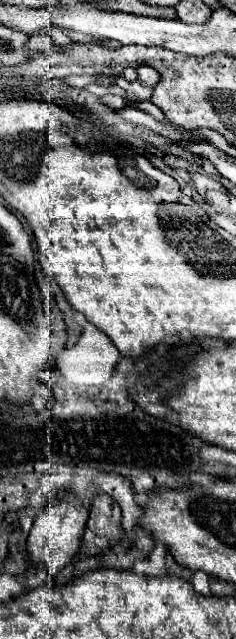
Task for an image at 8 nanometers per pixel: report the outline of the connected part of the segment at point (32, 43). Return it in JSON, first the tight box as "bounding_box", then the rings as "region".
{"bounding_box":[28,33,56,53],"region":[[[40,33],[40,35],[30,35],[28,39],[28,49],[30,51],[40,51],[40,53],[50,53],[56,45],[50,41],[48,35]]]}

